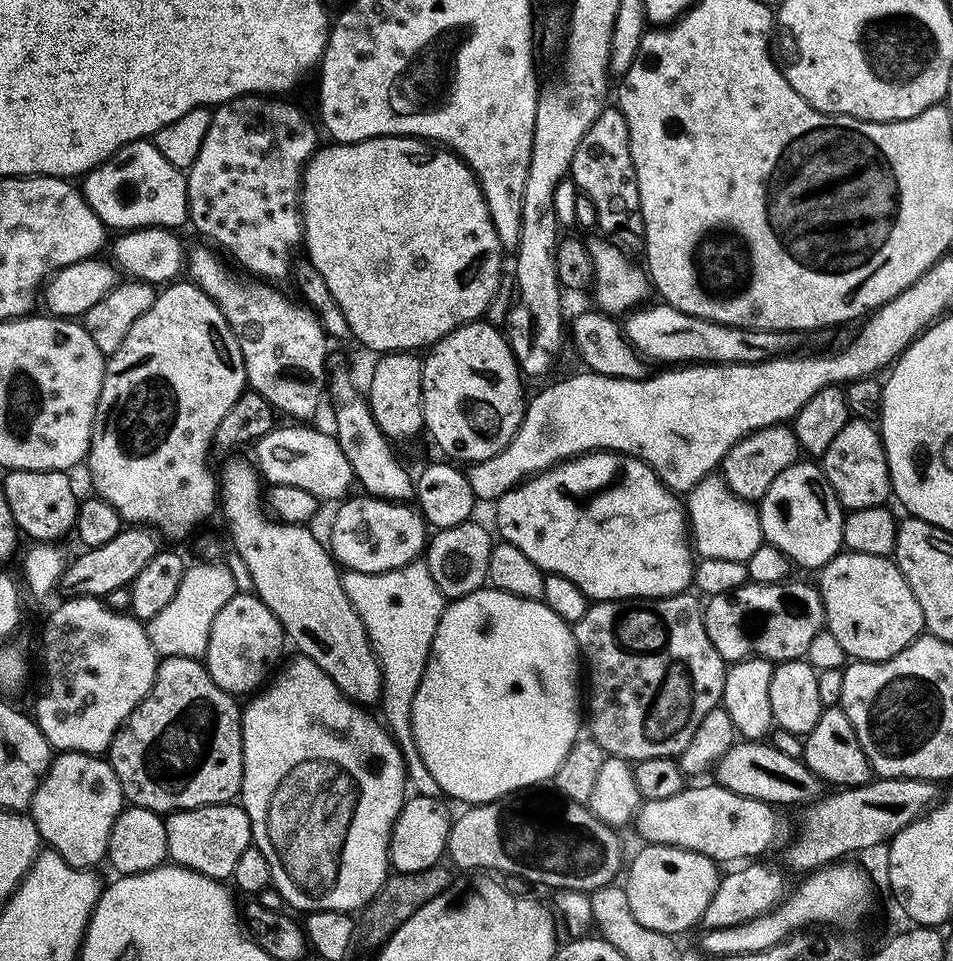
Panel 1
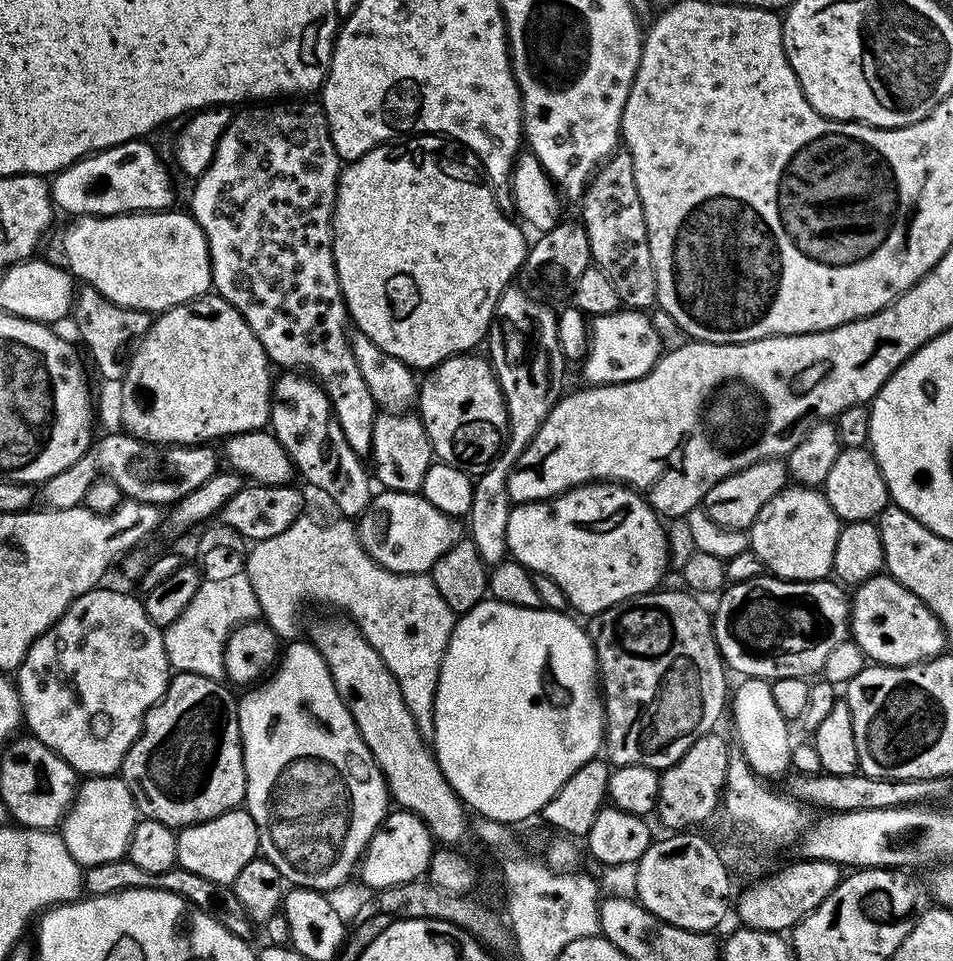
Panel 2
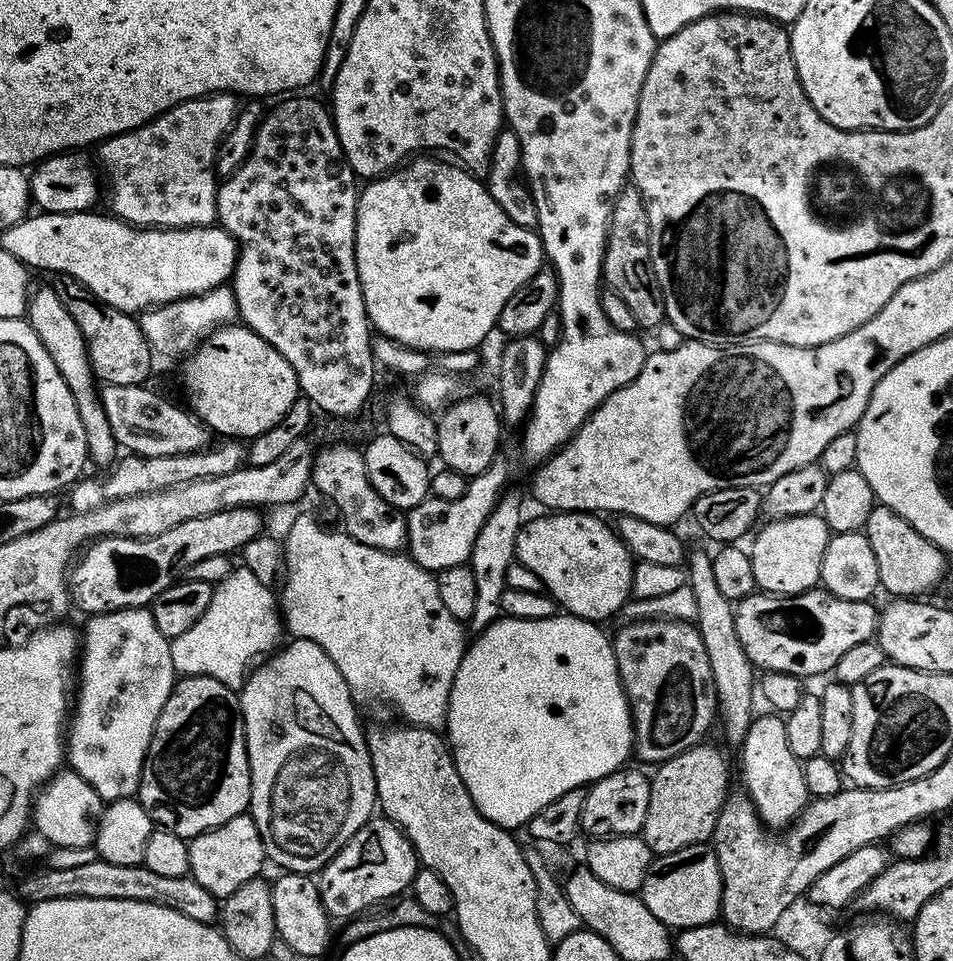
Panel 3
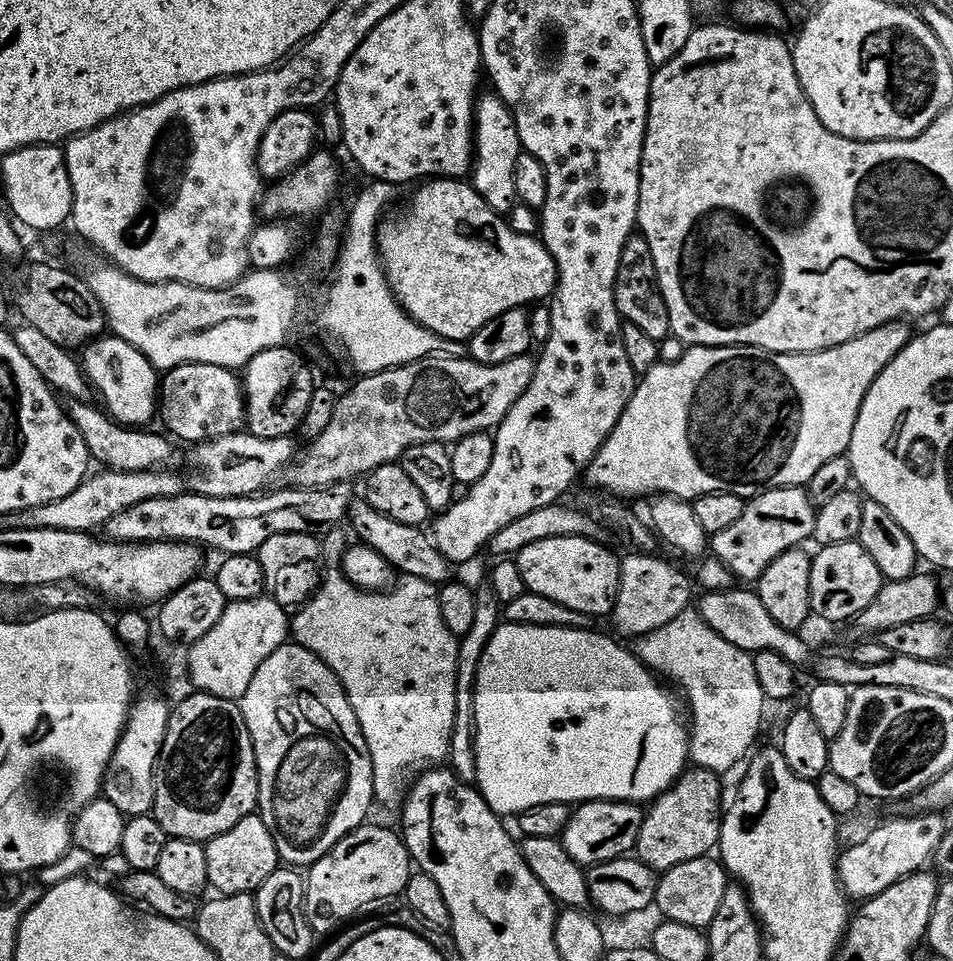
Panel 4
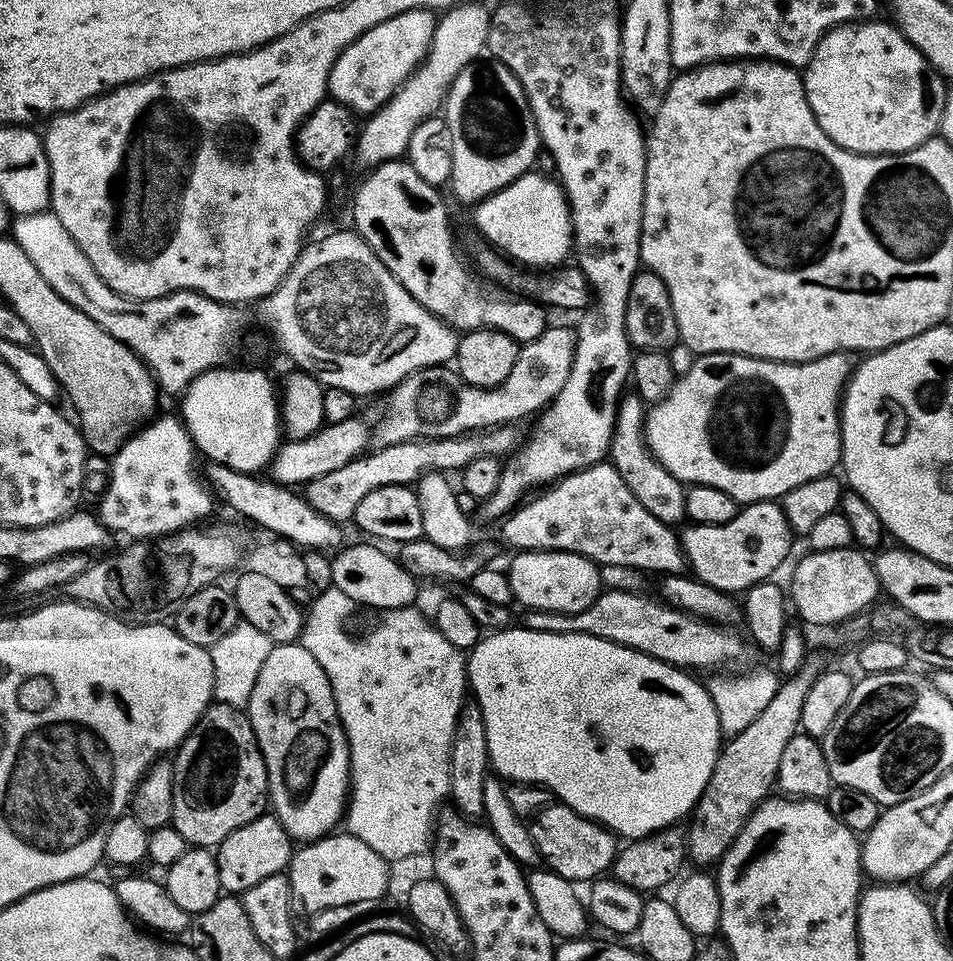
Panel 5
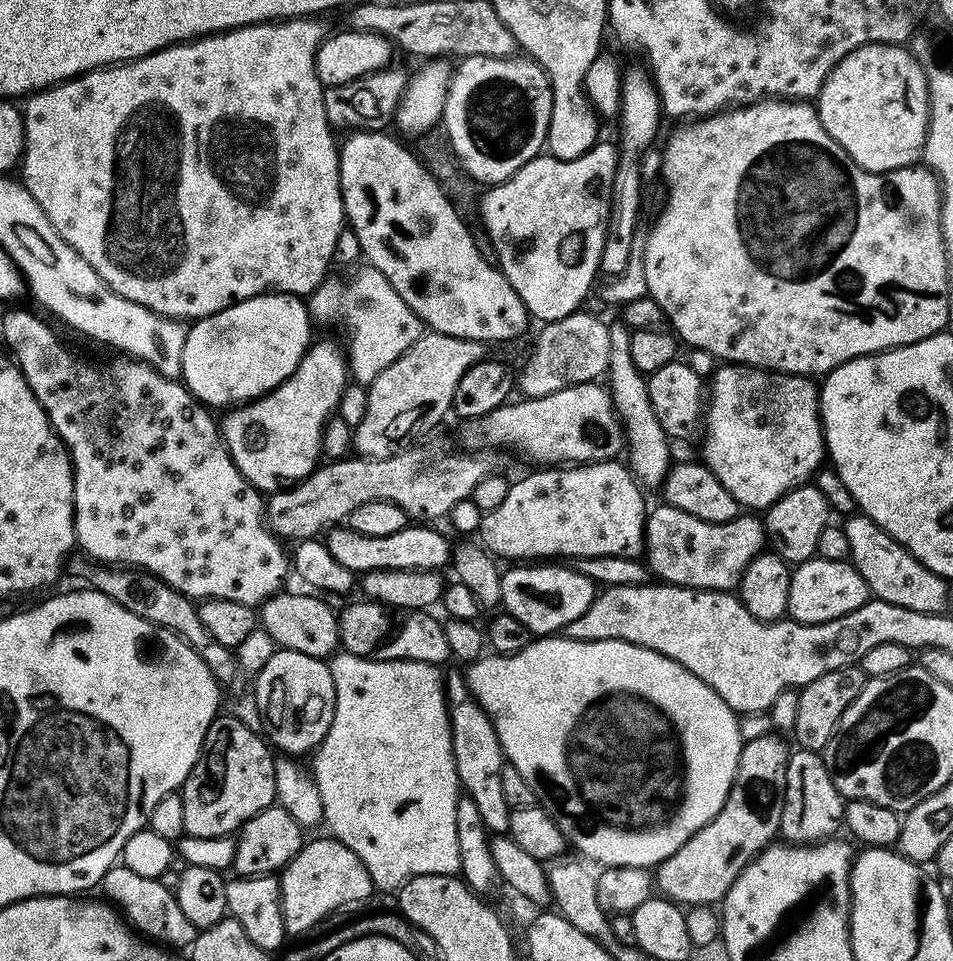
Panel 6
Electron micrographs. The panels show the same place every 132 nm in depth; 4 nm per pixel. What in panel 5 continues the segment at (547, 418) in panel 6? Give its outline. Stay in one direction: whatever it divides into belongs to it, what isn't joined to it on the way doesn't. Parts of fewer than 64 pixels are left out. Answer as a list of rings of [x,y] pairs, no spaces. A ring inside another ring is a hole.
[[[501,426],[441,440],[411,440],[385,448],[377,447],[376,452],[365,451],[363,456],[355,456],[346,462],[346,466],[338,466],[338,470],[330,470],[330,474],[322,474],[322,478],[314,478],[303,485],[302,495],[307,504],[318,510],[318,514],[337,522],[351,521],[358,510],[358,502],[362,502],[370,490],[378,490],[378,486],[412,486],[428,472],[452,474],[455,468],[456,471],[462,470],[470,462],[481,460],[484,456],[507,457],[516,451],[522,440],[516,428],[519,427]]]

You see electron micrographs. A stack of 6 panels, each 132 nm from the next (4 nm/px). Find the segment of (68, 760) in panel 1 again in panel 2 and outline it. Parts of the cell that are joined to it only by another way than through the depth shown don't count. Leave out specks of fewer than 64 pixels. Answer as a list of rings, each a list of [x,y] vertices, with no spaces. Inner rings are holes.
[[[119,775],[89,776],[77,787],[72,807],[58,831],[73,858],[81,866],[91,866],[125,859],[137,819],[134,798]]]

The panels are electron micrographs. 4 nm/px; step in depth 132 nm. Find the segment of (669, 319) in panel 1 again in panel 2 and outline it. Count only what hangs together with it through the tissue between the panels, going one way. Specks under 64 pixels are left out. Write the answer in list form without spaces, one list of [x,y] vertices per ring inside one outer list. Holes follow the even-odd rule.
[[[621,310],[605,316],[593,316],[590,320],[588,351],[585,352],[582,361],[583,383],[595,386],[625,384],[631,380],[637,380],[660,361],[661,355],[662,341],[657,330],[654,330],[647,311]]]

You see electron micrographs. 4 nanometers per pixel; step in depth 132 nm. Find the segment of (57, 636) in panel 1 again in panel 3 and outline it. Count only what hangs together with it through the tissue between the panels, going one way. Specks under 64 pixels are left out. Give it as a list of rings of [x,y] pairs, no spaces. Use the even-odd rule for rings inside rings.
[[[147,607],[98,612],[89,615],[87,620],[88,625],[84,632],[82,628],[82,643],[78,648],[78,687],[74,692],[74,707],[66,732],[66,760],[72,763],[69,764],[71,771],[94,786],[101,800],[126,800],[139,793],[142,766],[158,714],[162,714],[162,706],[166,706],[166,698],[170,698],[178,679],[172,661],[172,645],[169,637],[158,630]]]

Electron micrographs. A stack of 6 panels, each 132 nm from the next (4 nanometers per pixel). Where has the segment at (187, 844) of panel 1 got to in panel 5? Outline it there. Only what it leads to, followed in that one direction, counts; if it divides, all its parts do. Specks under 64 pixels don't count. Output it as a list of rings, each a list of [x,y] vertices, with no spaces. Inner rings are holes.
[[[265,814],[254,822],[246,822],[246,826],[238,826],[238,830],[226,834],[214,852],[221,889],[228,894],[242,894],[250,890],[250,886],[258,886],[262,878],[281,875],[293,851],[292,837],[286,834],[282,822],[278,822],[274,814]]]

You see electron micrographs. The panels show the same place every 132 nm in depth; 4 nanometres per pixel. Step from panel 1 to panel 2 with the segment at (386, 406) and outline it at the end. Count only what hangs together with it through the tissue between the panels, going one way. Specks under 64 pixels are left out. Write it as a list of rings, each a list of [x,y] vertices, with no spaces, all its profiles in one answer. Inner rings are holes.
[[[381,411],[374,422],[370,460],[376,463],[374,480],[381,489],[390,492],[419,493],[423,486],[423,478],[434,462],[432,443],[419,415],[413,414],[411,411]]]

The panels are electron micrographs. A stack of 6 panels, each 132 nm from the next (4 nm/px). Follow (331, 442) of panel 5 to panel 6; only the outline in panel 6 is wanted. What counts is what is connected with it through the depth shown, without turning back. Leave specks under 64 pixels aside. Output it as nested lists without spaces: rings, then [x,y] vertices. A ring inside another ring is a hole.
[[[428,330],[419,336],[397,360],[390,362],[378,378],[374,378],[372,383],[367,385],[368,397],[366,398],[366,415],[362,422],[352,433],[352,447],[359,455],[368,456],[372,460],[386,458],[398,454],[404,448],[413,447],[417,442],[423,441],[427,432],[432,432],[440,424],[440,419],[444,415],[449,415],[454,390],[458,382],[462,382],[462,374],[470,370],[480,360],[485,359],[486,348],[478,340],[463,340],[454,338],[446,334]]]

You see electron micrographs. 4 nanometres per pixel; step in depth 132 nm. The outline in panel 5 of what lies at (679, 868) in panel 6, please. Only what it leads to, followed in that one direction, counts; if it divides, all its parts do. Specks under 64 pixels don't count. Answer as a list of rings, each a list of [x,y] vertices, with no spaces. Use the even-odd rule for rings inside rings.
[[[815,658],[805,660],[793,676],[787,677],[779,685],[777,693],[764,707],[762,714],[746,730],[731,737],[721,747],[714,774],[710,782],[706,782],[706,790],[702,790],[691,817],[692,829],[686,832],[686,856],[691,863],[693,860],[696,866],[708,866],[704,864],[715,865],[719,862],[734,838],[738,838],[742,826],[757,804],[769,799],[770,793],[777,787],[776,775],[786,742],[790,742],[790,738],[801,731],[802,702],[806,694],[810,694],[810,686],[819,678],[821,671],[822,665]]]

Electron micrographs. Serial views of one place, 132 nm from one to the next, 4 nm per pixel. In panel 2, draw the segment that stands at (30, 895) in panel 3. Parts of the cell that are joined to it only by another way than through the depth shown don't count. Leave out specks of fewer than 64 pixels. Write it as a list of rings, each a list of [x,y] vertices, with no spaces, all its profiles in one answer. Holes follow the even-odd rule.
[[[125,858],[115,860],[114,862],[102,862],[101,864],[85,867],[83,873],[83,891],[88,896],[118,894],[122,890],[130,890],[131,888],[166,890],[186,898],[186,902],[190,902],[195,908],[210,914],[210,918],[222,922],[222,926],[226,926],[226,930],[230,930],[230,934],[234,934],[238,938],[247,941],[253,939],[252,931],[254,931],[254,925],[252,920],[246,914],[246,910],[242,910],[242,902],[238,902],[238,898],[232,893],[231,887],[227,884],[210,882],[210,878],[201,878],[199,874],[194,874],[191,870],[177,866],[171,868],[169,872],[163,872],[162,874],[146,874],[146,870],[134,866],[134,862],[130,862]]]

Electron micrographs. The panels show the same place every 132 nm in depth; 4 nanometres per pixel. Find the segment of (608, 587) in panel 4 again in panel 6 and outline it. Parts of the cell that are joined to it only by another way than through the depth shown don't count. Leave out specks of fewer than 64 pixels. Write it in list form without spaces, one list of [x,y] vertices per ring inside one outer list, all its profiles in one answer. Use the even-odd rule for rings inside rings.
[[[540,562],[535,566],[512,566],[500,577],[502,608],[507,615],[518,618],[537,637],[547,638],[559,633],[574,618],[582,618],[590,602],[598,594],[597,585],[576,571],[575,567],[555,568],[555,563]]]

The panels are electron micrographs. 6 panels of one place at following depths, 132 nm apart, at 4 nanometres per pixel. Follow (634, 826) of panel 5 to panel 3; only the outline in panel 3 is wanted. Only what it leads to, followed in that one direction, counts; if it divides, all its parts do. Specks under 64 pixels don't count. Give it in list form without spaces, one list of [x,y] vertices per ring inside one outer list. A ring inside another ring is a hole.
[[[571,614],[547,616],[541,620],[513,620],[499,618],[483,632],[475,637],[464,649],[464,657],[460,660],[458,670],[454,674],[454,682],[450,686],[448,714],[446,717],[446,743],[456,763],[458,774],[478,810],[490,822],[501,828],[516,830],[516,827],[527,825],[538,810],[550,806],[554,798],[566,794],[566,790],[584,788],[596,780],[606,778],[606,774],[617,772],[625,767],[633,755],[632,747],[632,710],[628,706],[628,695],[618,674],[618,666],[614,658],[614,650],[609,633],[604,633],[599,623],[584,620]]]

